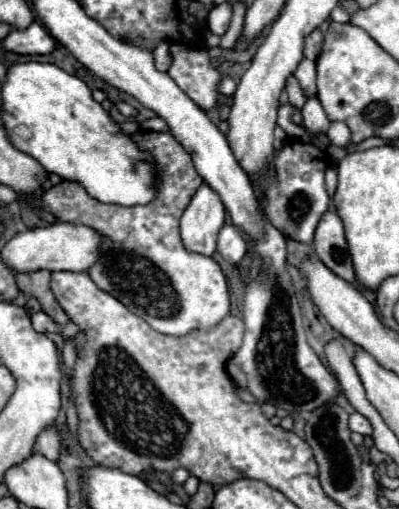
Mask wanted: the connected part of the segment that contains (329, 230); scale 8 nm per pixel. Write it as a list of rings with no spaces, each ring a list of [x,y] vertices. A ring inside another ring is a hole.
[[[336,211],[324,213],[324,217],[320,219],[320,223],[316,227],[316,235],[314,235],[312,245],[314,245],[318,259],[326,267],[330,267],[330,271],[334,271],[338,277],[346,279],[354,287],[360,287],[358,281],[356,281],[352,259],[350,259],[348,243],[346,243],[346,237],[344,237],[342,219],[338,217]]]

